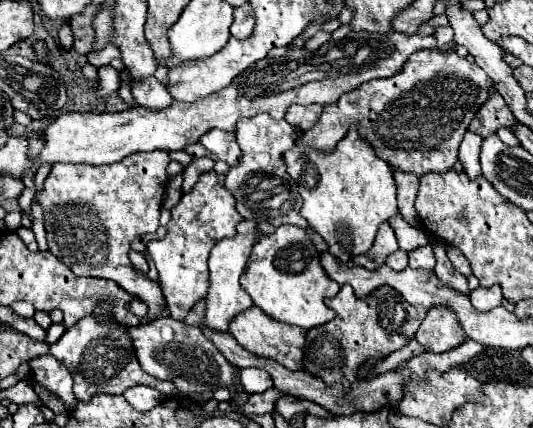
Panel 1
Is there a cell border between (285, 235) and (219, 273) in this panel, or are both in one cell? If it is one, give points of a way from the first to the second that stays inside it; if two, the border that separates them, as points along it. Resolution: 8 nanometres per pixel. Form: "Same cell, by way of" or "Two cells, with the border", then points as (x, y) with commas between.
Two cells, with the border (253, 305), (252, 297), (242, 288), (239, 279), (248, 265), (254, 244), (259, 242), (264, 236), (271, 236), (277, 230), (277, 227)

